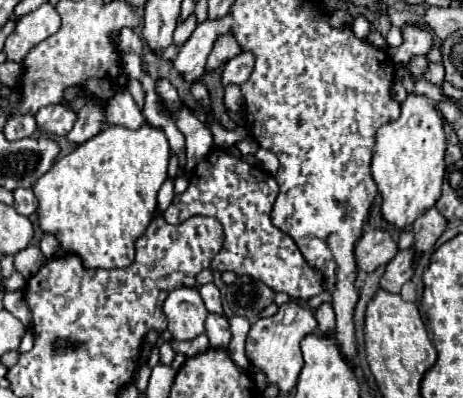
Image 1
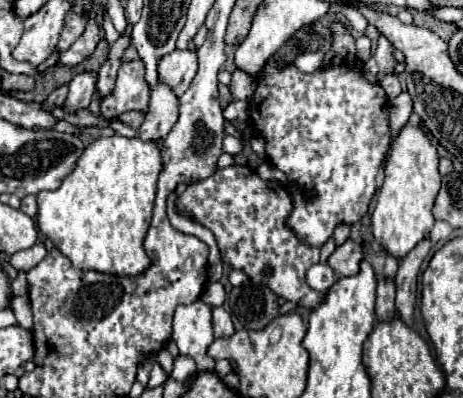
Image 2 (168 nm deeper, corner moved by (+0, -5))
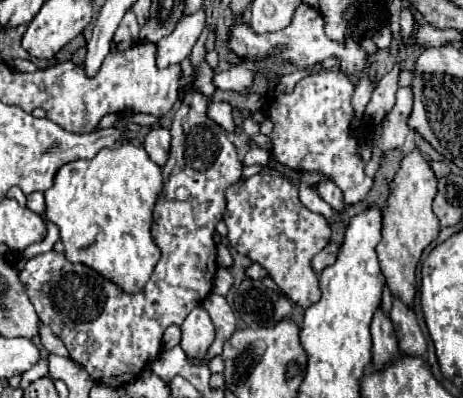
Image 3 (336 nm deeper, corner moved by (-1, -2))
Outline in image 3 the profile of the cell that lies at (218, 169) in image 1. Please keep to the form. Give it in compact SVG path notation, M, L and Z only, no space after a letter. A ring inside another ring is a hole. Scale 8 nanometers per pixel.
M259 173L251 177L241 177L235 185L227 187L225 201L227 201L227 207L223 213L223 221L229 229L229 235L227 235L229 245L237 253L249 257L253 263L259 263L269 273L269 277L279 285L279 289L299 307L307 309L313 303L317 303L321 297L321 291L319 291L317 275L311 267L311 259L331 241L331 231L325 217L305 209L297 197L297 187L285 177L275 173Z

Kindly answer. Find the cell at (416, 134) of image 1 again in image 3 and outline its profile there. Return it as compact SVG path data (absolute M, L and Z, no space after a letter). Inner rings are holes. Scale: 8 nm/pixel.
M419 147L409 151L399 165L399 171L389 187L389 197L383 209L383 229L381 241L377 245L377 255L381 263L381 271L385 275L387 285L393 295L403 303L413 305L415 297L415 269L421 259L423 249L437 239L439 221L431 209L431 203L437 195L437 177L429 165L429 161L421 155Z

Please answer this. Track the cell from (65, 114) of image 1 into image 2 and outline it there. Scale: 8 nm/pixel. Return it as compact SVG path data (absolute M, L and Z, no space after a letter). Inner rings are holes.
M96 70L76 74L74 80L70 82L70 92L68 92L68 98L64 102L64 108L68 112L78 110L78 108L88 108L92 94L96 92L96 80L98 80Z

